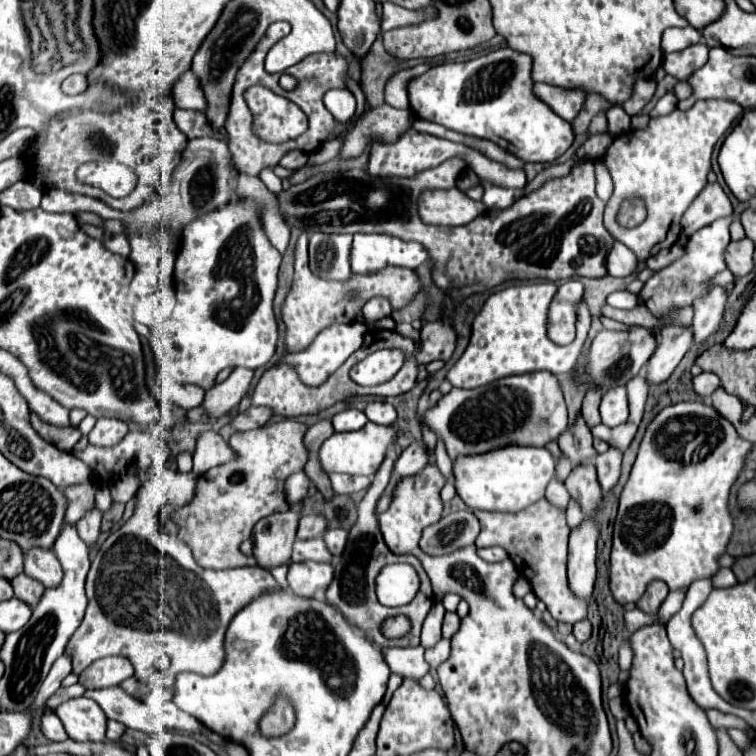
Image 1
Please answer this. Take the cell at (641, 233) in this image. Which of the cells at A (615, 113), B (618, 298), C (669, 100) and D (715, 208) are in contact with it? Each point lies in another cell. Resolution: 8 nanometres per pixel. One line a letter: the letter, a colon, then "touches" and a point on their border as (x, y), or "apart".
A: touches (622, 133)
B: apart
C: touches (663, 114)
D: touches (688, 206)

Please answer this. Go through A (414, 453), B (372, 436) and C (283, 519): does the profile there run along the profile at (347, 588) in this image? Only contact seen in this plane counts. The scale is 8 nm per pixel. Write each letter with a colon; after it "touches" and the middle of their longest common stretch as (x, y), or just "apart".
A: touches (392, 469)
B: touches (379, 467)
C: apart

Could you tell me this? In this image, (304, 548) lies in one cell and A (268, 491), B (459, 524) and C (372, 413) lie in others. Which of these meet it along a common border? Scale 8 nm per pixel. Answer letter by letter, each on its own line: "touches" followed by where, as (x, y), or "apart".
A: apart
B: apart
C: apart

